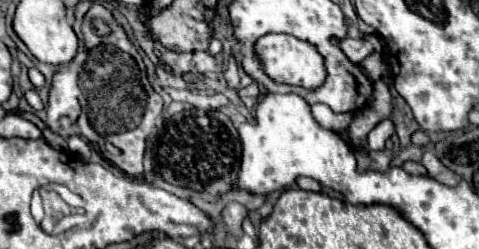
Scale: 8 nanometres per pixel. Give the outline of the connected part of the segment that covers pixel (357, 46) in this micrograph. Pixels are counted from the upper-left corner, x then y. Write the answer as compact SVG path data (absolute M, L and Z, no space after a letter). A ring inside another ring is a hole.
M371 34L367 38L359 38L359 40L353 40L353 38L345 38L339 42L341 50L347 54L347 58L355 64L359 64L363 58L367 58L369 54L373 54L375 50L377 52L383 52L385 50L385 40L377 34Z

